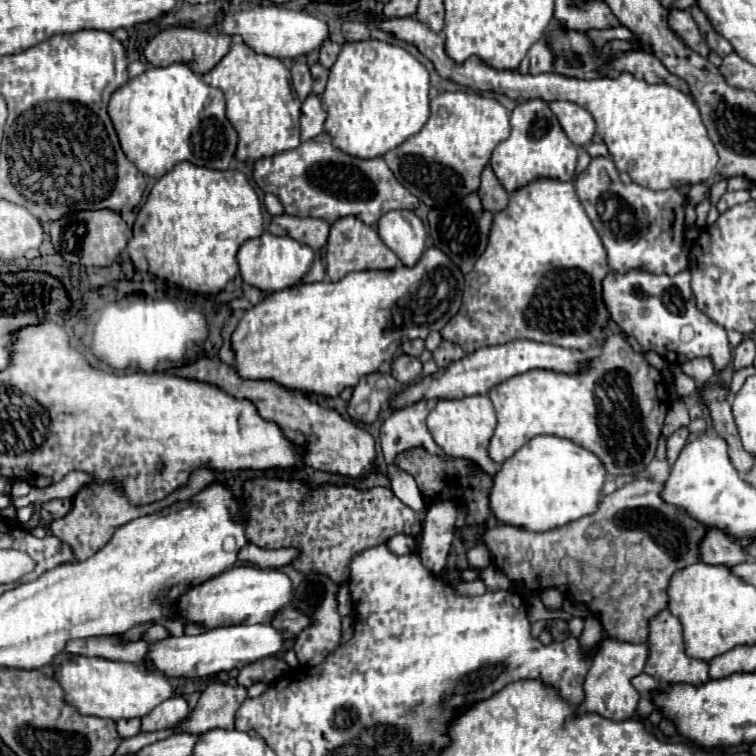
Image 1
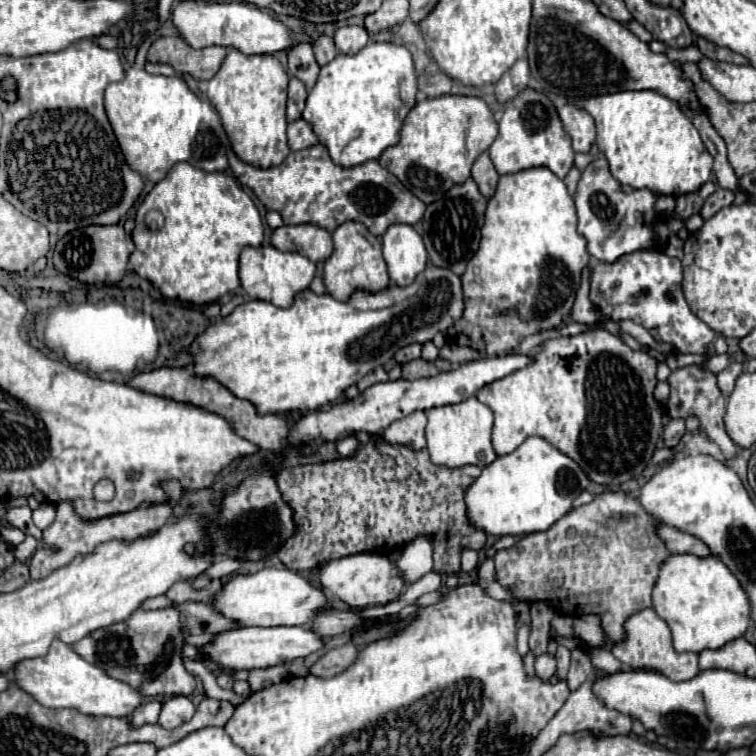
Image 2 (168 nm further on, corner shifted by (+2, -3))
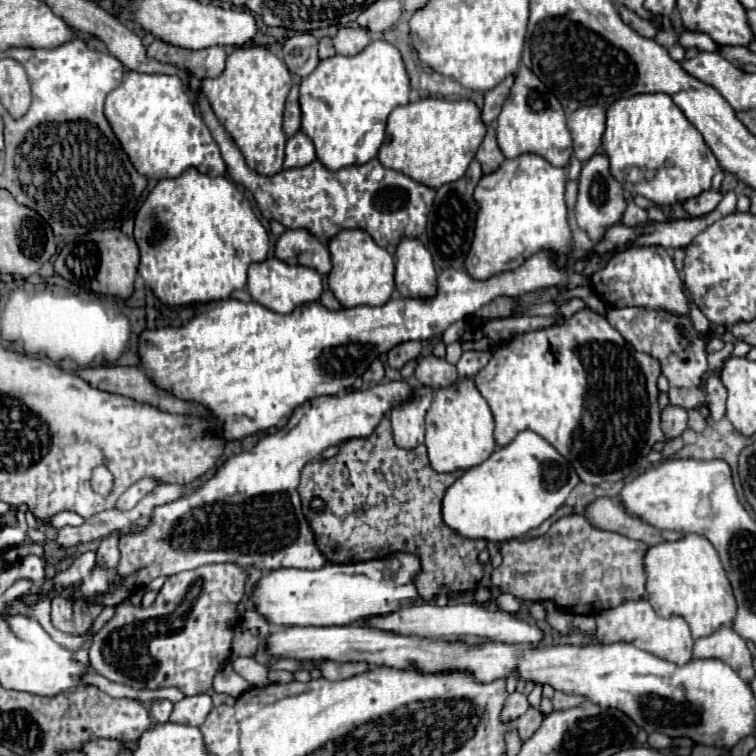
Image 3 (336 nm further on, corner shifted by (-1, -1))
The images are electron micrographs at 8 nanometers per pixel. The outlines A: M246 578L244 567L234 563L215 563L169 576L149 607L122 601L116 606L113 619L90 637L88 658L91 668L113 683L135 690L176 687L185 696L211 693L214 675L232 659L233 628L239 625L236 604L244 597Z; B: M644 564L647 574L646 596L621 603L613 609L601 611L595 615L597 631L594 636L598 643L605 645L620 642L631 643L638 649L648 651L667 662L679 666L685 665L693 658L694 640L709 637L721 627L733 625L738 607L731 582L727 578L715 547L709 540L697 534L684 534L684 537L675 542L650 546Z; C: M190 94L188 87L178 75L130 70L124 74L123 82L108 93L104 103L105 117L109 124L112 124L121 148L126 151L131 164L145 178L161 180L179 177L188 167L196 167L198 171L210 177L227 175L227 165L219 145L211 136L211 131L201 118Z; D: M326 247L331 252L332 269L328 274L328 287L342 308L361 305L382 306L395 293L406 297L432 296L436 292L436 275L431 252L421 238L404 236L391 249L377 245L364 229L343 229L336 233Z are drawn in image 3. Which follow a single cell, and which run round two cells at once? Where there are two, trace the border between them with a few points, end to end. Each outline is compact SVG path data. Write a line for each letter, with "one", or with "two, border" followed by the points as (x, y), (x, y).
A: one
B: two, border (645, 596), (660, 616), (681, 617), (688, 626), (693, 640)
C: one
D: two, border (392, 250), (395, 261), (393, 284), (396, 292)

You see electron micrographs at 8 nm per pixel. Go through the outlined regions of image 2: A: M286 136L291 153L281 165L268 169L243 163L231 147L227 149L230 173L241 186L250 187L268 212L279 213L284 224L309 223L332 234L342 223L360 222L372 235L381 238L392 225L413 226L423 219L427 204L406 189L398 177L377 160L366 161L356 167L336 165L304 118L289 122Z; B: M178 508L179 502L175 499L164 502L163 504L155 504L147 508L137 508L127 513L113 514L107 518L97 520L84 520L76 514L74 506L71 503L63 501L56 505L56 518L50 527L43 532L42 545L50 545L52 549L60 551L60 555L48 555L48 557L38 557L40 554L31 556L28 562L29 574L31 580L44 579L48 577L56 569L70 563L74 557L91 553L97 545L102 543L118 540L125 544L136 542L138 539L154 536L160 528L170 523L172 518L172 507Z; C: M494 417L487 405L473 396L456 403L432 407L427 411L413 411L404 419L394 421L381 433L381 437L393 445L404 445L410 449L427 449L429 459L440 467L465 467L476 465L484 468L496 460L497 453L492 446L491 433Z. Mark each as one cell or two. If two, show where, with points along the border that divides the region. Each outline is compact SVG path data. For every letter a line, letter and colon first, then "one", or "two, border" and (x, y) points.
A: two, border (318, 141), (316, 144), (291, 152)
B: one
C: two, border (425, 412), (424, 430), (425, 447)

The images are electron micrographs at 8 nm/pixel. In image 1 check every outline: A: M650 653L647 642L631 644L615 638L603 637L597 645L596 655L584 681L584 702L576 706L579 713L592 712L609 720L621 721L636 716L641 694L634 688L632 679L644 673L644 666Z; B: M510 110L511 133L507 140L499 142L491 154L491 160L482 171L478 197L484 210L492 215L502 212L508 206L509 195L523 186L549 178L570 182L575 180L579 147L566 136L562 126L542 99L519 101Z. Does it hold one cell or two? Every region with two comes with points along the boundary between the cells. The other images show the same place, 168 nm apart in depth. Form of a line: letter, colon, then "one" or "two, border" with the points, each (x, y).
A: one
B: two, border (490, 165), (493, 174), (508, 195)

